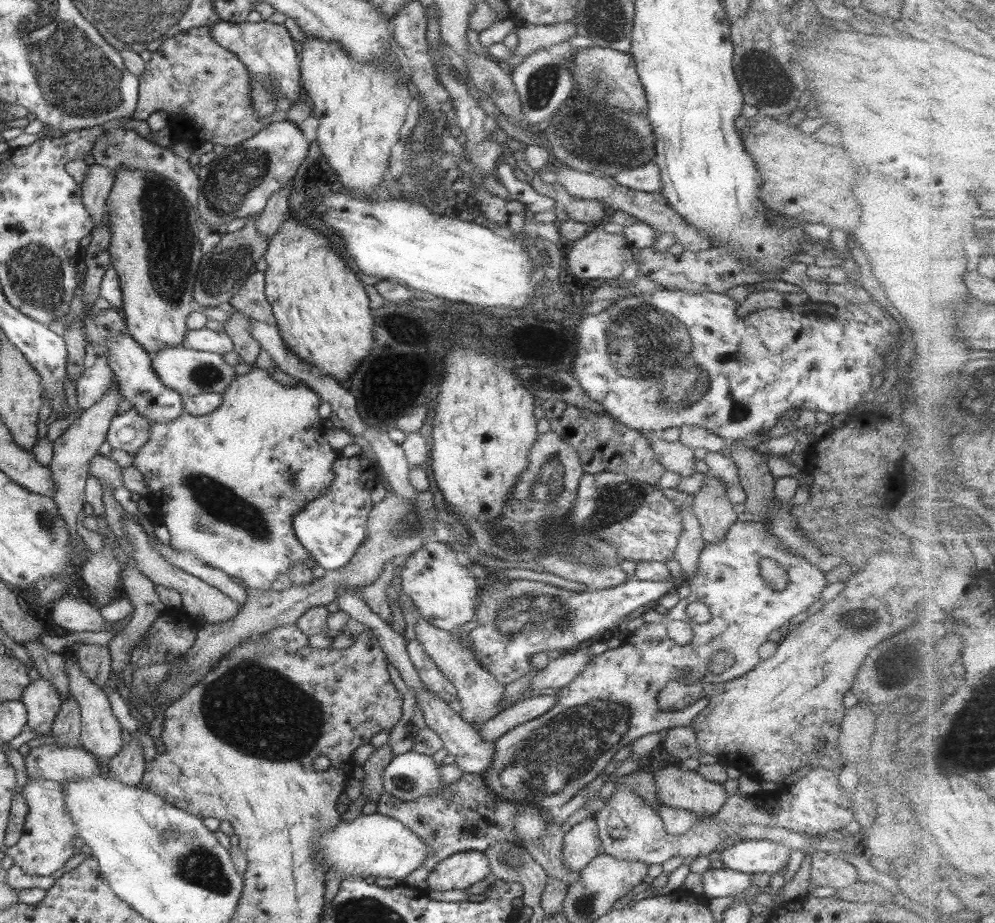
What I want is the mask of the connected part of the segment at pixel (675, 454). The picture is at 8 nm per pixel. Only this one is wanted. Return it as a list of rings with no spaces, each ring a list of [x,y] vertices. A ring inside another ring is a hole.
[[[651,434],[647,435],[653,449],[660,457],[661,464],[666,470],[677,472],[680,476],[692,476],[696,473],[694,469],[694,449],[682,444],[682,442],[668,442],[658,439]]]

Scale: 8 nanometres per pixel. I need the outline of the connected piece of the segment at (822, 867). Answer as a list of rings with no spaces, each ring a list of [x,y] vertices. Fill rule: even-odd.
[[[812,852],[808,893],[812,888],[820,888],[820,886],[832,886],[836,890],[847,887],[857,888],[858,882],[859,876],[854,865],[844,859],[835,858],[828,852]]]

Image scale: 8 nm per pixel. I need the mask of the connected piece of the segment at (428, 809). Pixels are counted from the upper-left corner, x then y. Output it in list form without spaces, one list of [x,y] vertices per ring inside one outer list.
[[[464,773],[458,782],[444,786],[441,792],[420,797],[414,802],[399,802],[394,796],[384,792],[377,806],[377,813],[398,820],[431,848],[431,853],[429,852],[420,868],[402,881],[405,886],[418,889],[422,893],[428,891],[428,876],[446,857],[458,852],[484,852],[497,842],[519,843],[515,823],[520,806],[508,800],[500,800],[494,791],[488,790],[480,774]]]

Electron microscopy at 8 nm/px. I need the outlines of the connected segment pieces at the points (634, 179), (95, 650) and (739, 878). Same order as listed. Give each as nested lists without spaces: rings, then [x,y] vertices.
[[[655,162],[630,170],[622,170],[613,179],[622,186],[636,189],[645,193],[660,192],[662,181],[660,180],[660,171]]]
[[[84,643],[74,650],[75,658],[81,664],[86,676],[100,688],[110,680],[112,672],[111,654],[108,645]]]
[[[713,869],[702,875],[703,893],[706,900],[744,896],[752,884],[752,875],[730,869]]]

